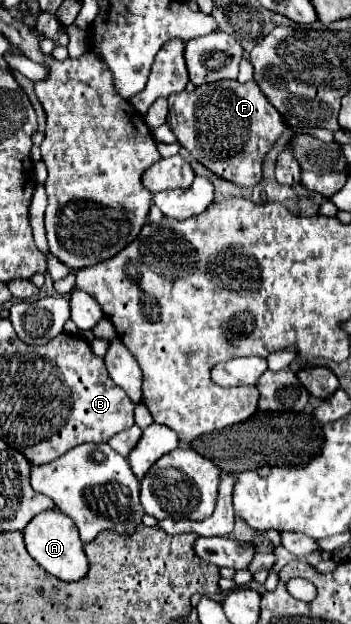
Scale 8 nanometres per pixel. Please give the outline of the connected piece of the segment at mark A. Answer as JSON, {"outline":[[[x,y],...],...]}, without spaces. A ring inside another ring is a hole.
{"outline":[[[46,510],[38,516],[34,516],[28,526],[22,530],[24,540],[26,540],[26,550],[28,554],[52,576],[72,582],[72,580],[80,580],[86,576],[88,572],[88,560],[84,554],[84,544],[78,538],[78,530],[74,526],[74,522],[64,516],[60,510]]]}

